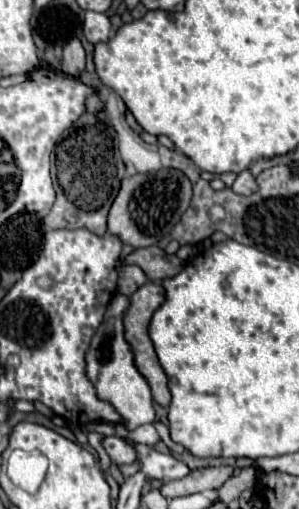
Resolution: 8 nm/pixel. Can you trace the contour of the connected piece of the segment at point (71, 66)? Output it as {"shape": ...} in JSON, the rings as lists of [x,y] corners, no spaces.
{"shape":[[[71,38],[65,46],[63,46],[63,58],[61,58],[61,70],[65,74],[77,76],[85,70],[85,50],[79,42],[79,38]]]}

